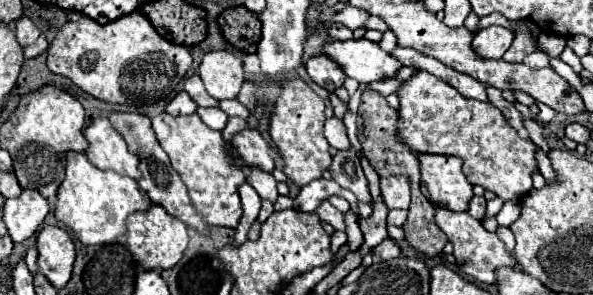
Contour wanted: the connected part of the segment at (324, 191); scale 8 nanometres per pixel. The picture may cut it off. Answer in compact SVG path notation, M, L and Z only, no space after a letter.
M326 178L314 180L314 182L310 182L308 186L304 186L304 188L300 190L300 194L294 198L294 206L296 206L298 210L304 210L304 212L316 212L318 204L320 204L322 200L326 200L328 196L332 196L332 194L343 196L349 202L350 209L359 221L361 217L358 211L358 199L356 196L349 190L340 188L334 180L326 180Z

